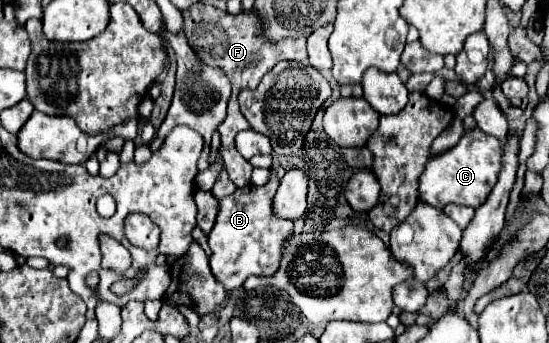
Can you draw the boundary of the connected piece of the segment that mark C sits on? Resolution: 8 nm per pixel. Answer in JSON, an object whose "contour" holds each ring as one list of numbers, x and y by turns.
{"contour":[[479,129,465,133,453,149,445,151,439,157,429,159,425,171,419,177,419,197,439,209,445,207,447,203,459,203,477,209,477,205,485,203,485,199,489,197,491,189,499,179,501,153,503,147,499,139,489,137]]}

